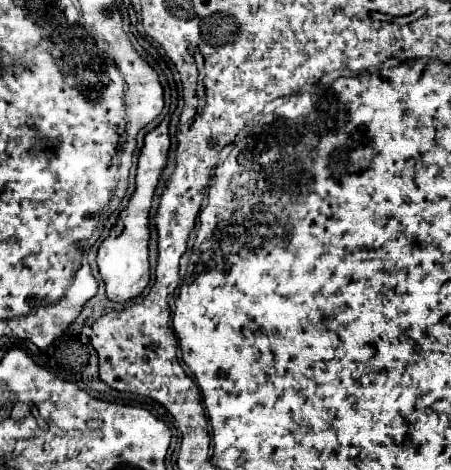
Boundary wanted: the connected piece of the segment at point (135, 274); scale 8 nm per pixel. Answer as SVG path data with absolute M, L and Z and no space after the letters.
M140 182L134 190L134 194L128 200L128 206L120 212L116 224L112 226L108 238L100 244L98 248L98 268L100 276L106 284L106 296L112 302L126 302L130 298L136 298L142 294L142 290L150 282L150 264L148 264L148 240L150 240L150 230L148 230L148 214L152 206L154 190L152 186L146 186Z

